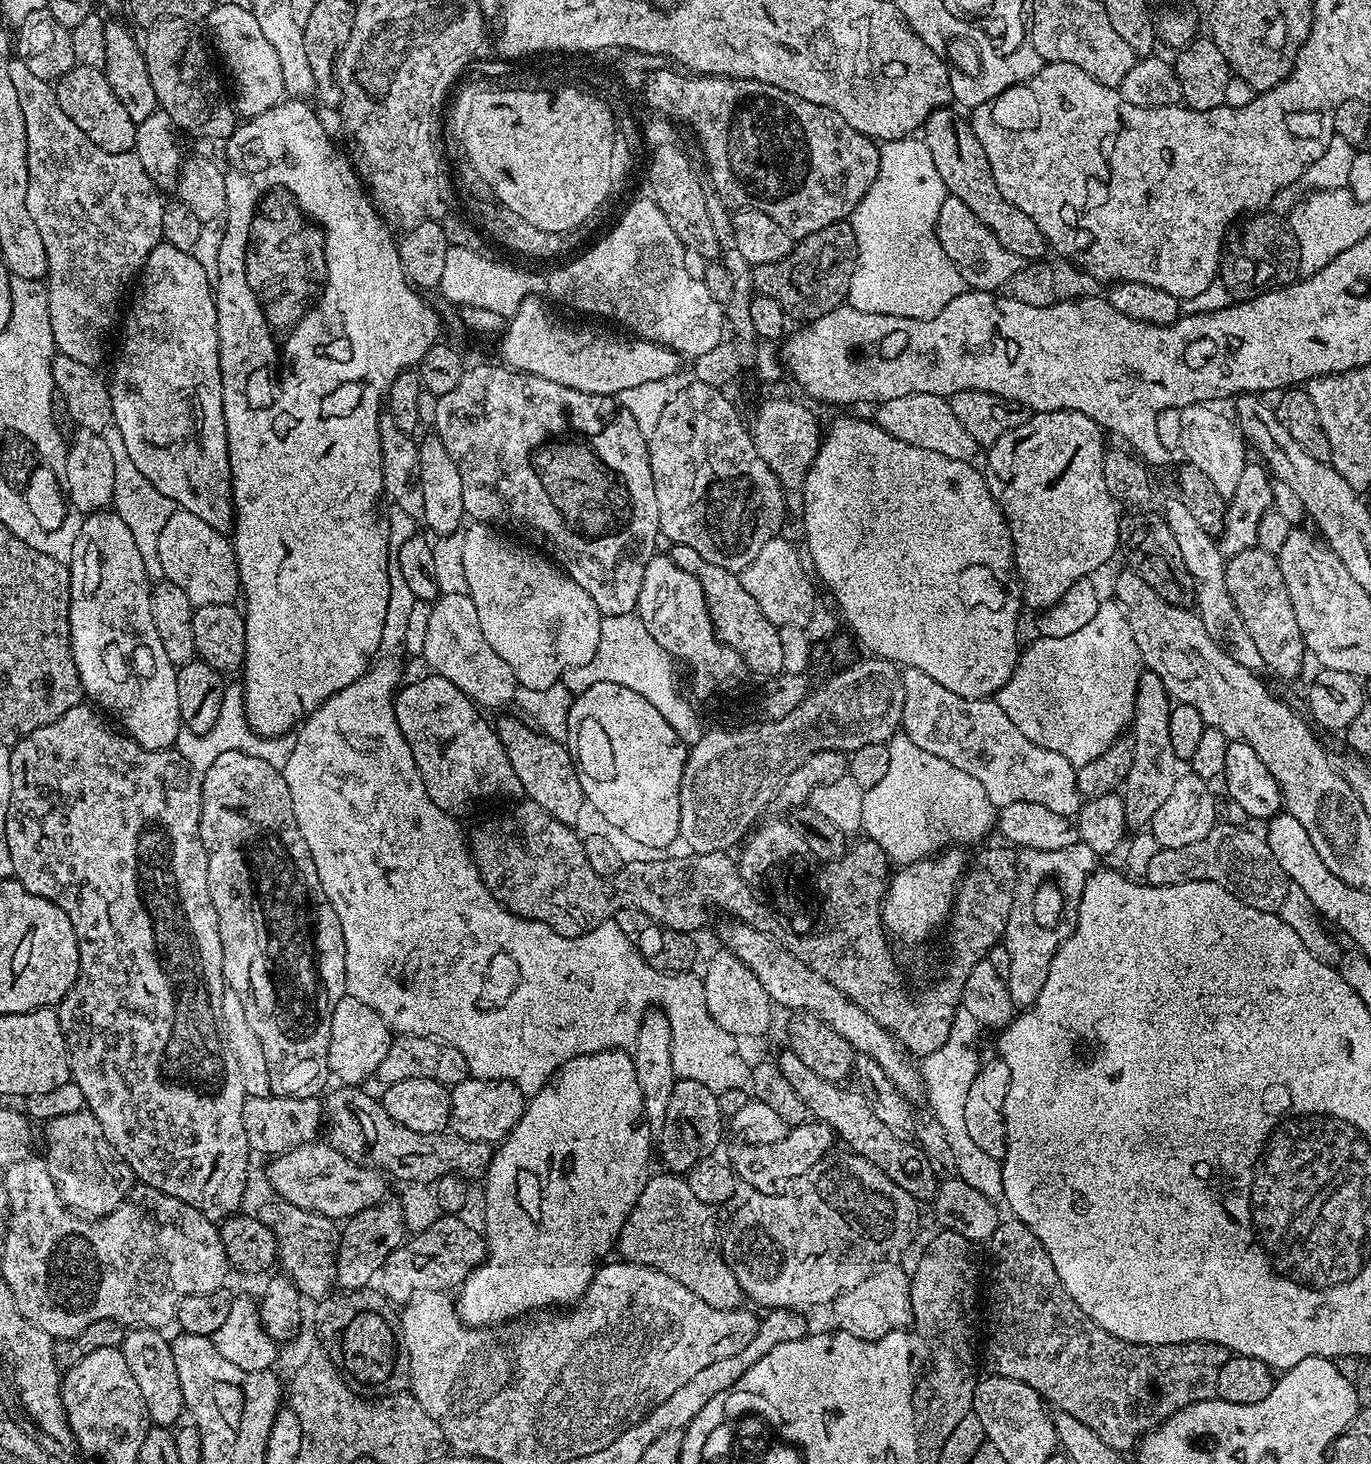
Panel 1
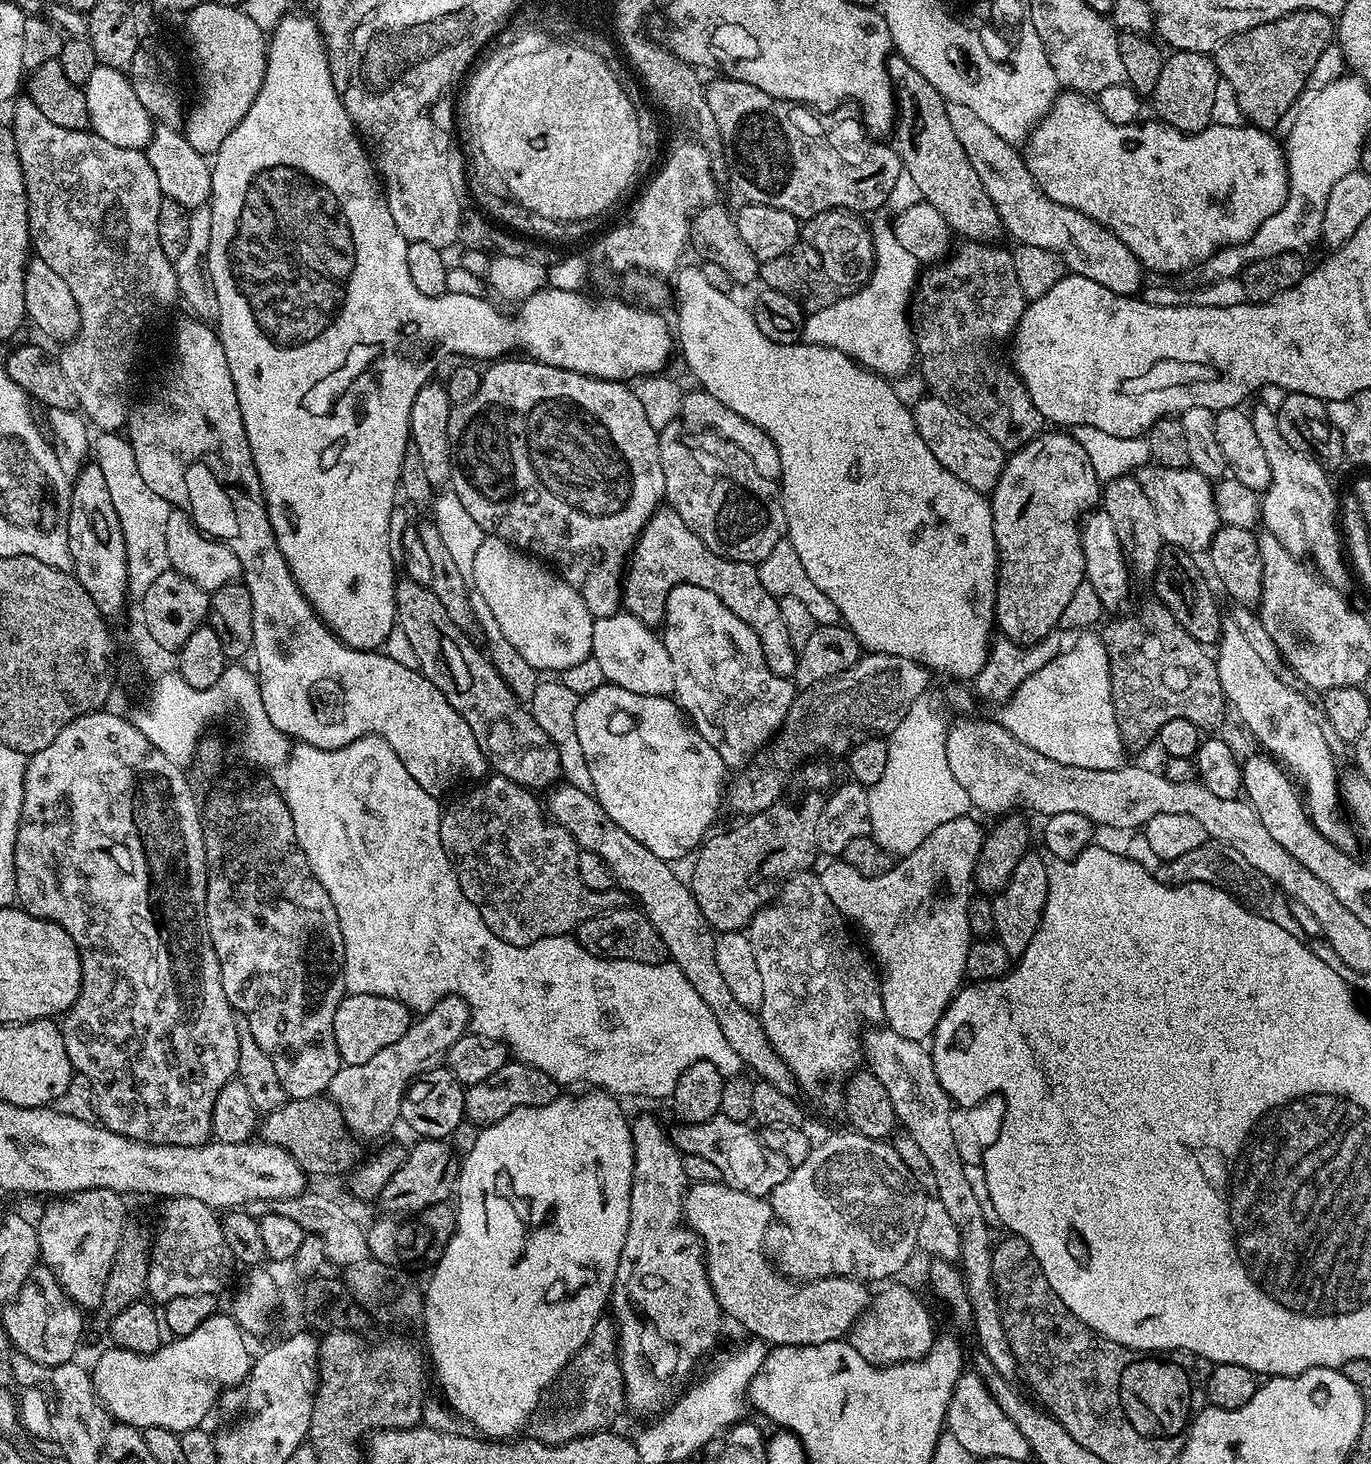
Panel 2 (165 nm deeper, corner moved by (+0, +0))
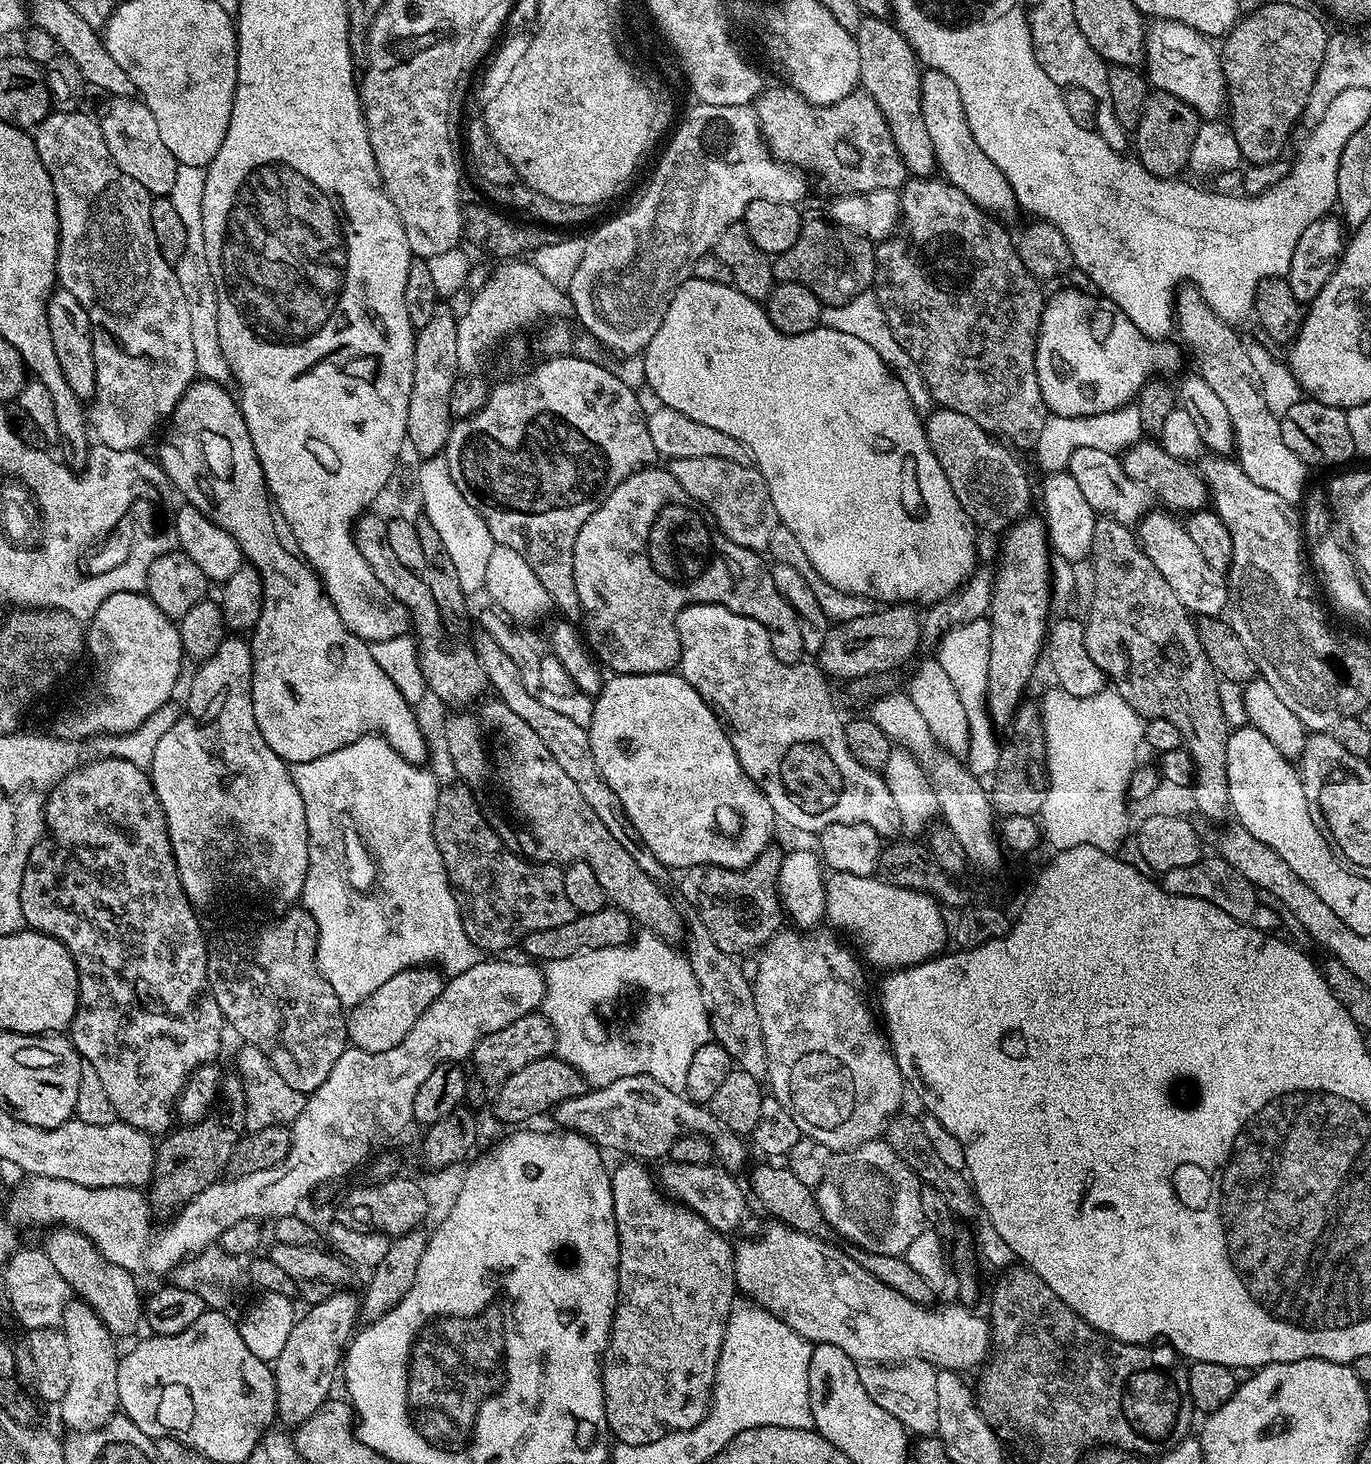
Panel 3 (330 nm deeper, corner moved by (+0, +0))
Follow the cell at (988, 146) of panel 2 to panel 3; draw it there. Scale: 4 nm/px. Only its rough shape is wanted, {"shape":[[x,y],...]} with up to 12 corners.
{"shape":[[920,78],[943,179],[989,214],[1017,211],[1002,170],[968,129],[958,86]]}

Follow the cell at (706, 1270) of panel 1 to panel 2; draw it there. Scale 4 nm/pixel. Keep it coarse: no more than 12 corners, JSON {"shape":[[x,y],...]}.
{"shape":[[692,1184],[688,1227],[721,1313],[768,1346],[843,1340],[868,1311],[850,1276],[772,1269],[765,1197]]}

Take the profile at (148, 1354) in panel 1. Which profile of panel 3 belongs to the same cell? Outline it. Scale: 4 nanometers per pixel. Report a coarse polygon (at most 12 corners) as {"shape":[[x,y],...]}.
{"shape":[[53,1227],[42,1247],[112,1335],[141,1327],[137,1277],[81,1232]]}

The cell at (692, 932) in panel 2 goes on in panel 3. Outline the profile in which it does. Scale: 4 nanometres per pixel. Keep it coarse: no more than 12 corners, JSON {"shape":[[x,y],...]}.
{"shape":[[498,698],[444,724],[452,768],[504,847],[586,862],[608,904],[683,941],[538,734]]}

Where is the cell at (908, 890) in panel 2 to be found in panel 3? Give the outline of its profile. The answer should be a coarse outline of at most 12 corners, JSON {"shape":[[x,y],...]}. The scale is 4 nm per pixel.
{"shape":[[832,872],[827,923],[883,970],[944,949],[939,901]]}

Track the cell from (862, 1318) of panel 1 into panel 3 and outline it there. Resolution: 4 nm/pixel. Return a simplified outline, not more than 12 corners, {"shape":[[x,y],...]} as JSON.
{"shape":[[861,1363],[882,1410],[916,1436],[939,1426],[937,1368]]}

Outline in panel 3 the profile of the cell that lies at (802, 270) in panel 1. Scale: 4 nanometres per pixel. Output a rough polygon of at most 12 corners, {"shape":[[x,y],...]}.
{"shape":[[805,215],[772,262],[821,305],[845,304],[876,279],[876,249],[831,219]]}

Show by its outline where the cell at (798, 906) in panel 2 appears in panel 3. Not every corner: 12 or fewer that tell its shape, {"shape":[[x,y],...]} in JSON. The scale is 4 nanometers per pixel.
{"shape":[[781,930],[752,980],[766,1084],[833,1153],[906,1081],[857,953]]}

